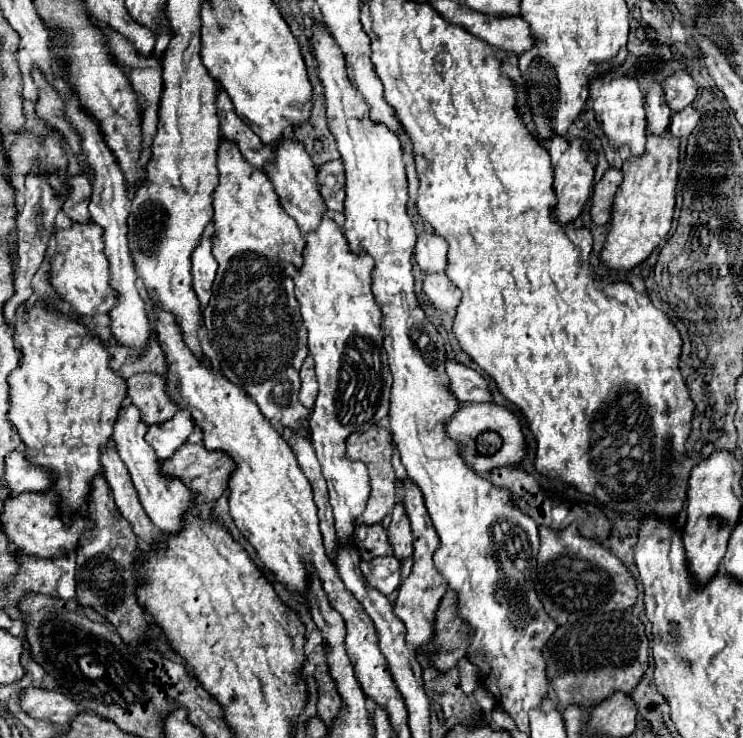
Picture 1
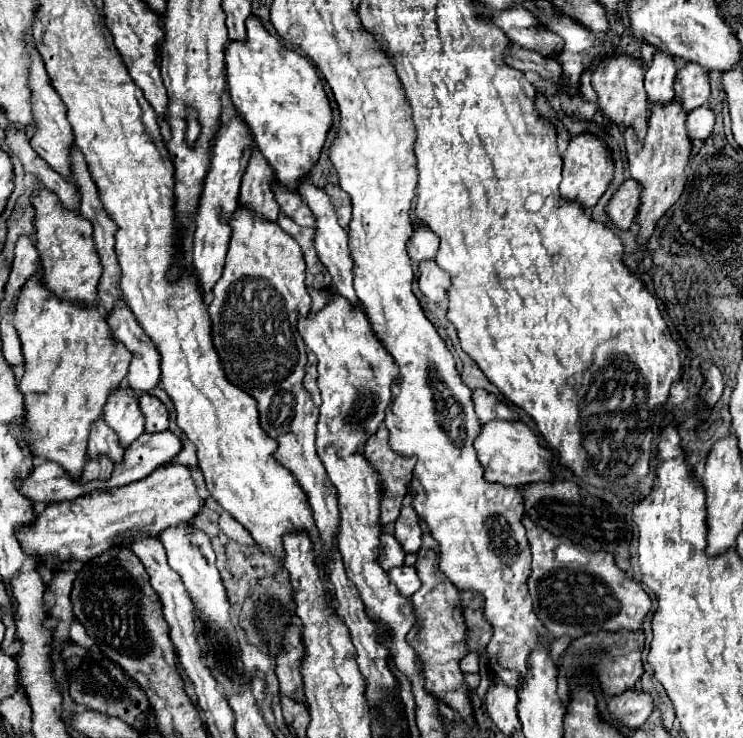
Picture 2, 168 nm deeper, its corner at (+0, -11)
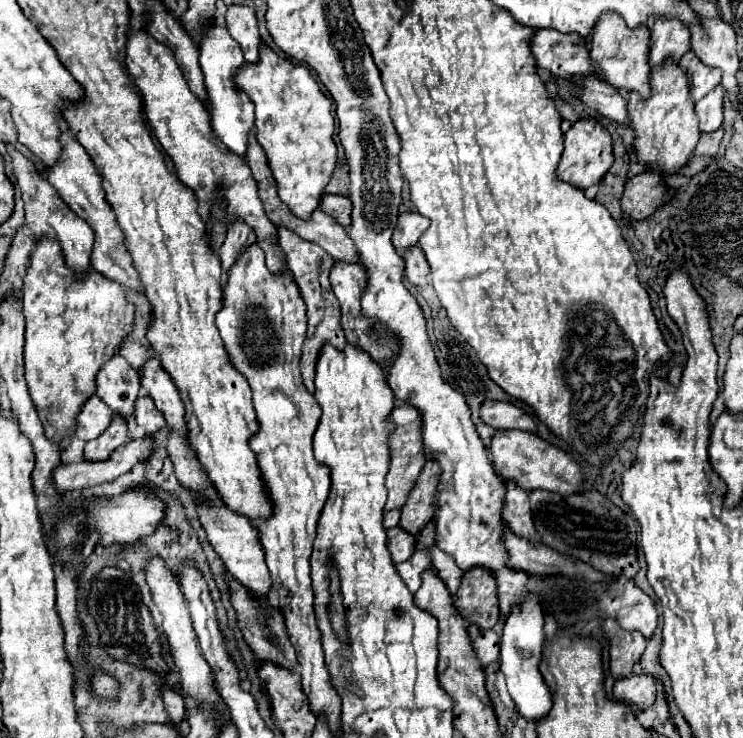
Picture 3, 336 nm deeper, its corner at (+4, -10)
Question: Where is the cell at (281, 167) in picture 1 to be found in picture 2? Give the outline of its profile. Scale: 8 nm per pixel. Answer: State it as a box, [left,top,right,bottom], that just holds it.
[299,181,357,307]

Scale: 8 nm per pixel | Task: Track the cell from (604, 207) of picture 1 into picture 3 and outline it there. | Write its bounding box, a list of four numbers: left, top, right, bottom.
[621,170,671,220]

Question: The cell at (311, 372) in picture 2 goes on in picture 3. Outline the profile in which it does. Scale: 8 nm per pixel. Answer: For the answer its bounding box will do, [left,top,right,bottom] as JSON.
[277,226,345,394]

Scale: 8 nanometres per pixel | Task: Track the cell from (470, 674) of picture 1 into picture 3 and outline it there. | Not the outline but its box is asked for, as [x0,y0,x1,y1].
[473,628,501,666]

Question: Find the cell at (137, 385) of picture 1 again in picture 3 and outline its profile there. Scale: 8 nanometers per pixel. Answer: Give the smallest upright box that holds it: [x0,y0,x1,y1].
[135,396,165,434]

